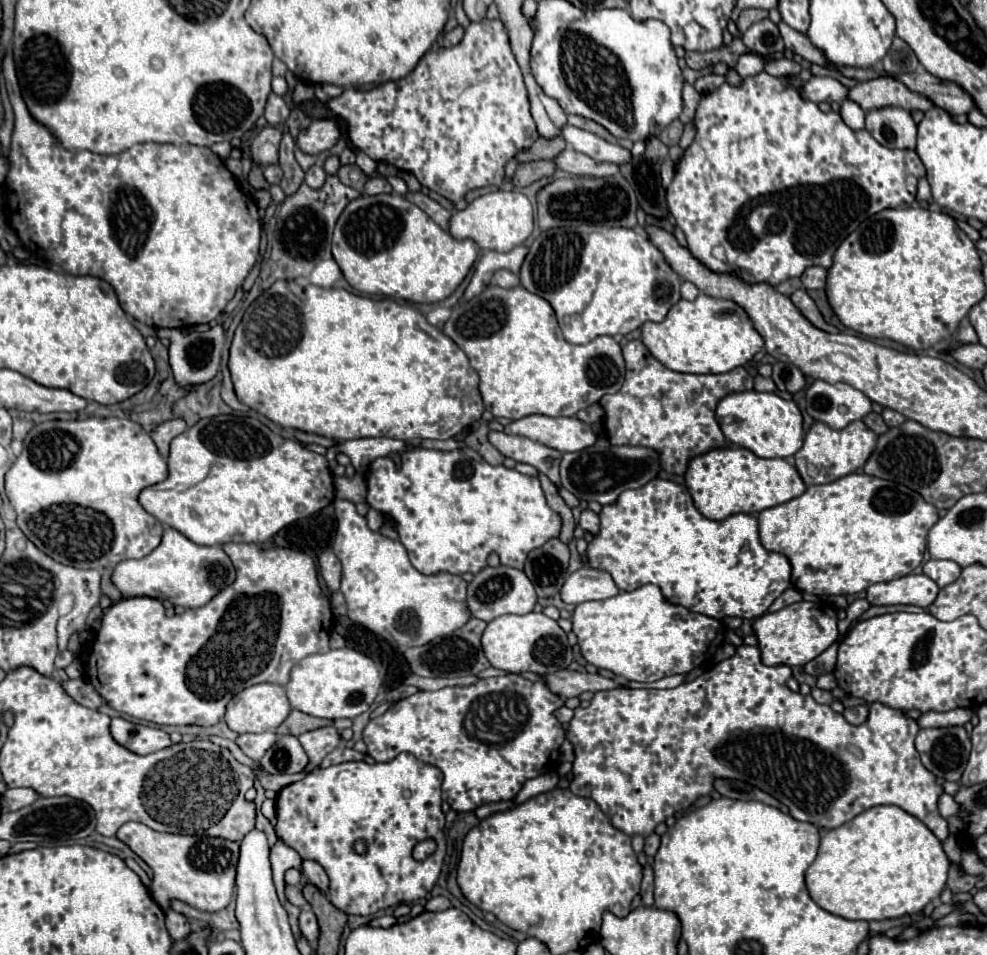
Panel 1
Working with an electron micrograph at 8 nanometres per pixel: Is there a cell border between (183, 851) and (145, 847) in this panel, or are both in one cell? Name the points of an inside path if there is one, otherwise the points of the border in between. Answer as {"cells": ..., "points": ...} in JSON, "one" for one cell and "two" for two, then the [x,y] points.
{"cells":"one","points":[[164,858]]}

